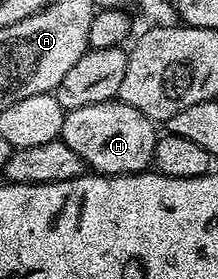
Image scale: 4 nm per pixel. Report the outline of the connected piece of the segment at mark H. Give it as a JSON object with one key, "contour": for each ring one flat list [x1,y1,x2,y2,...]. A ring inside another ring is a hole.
{"contour":[[117,98,96,102,92,106,80,106,69,109,63,118,63,128,60,139,76,154,91,173,100,176,123,176,147,171,154,162,154,147,159,138,159,133,154,132,155,121,149,120,140,110,128,106,123,100]]}

